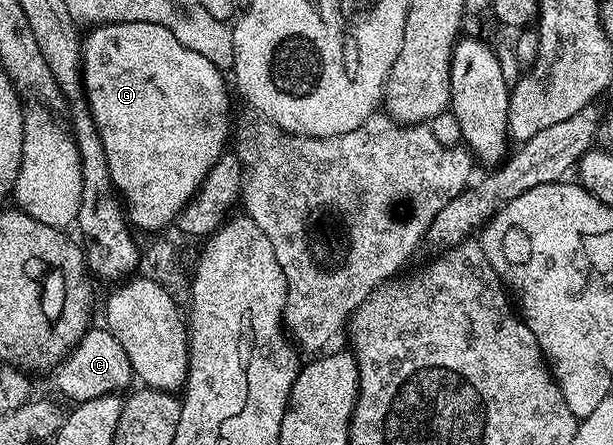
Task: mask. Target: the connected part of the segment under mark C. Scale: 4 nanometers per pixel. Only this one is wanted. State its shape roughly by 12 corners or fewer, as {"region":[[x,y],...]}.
{"region":[[105,329],[53,368],[75,404],[125,392],[135,378],[124,345]]}

